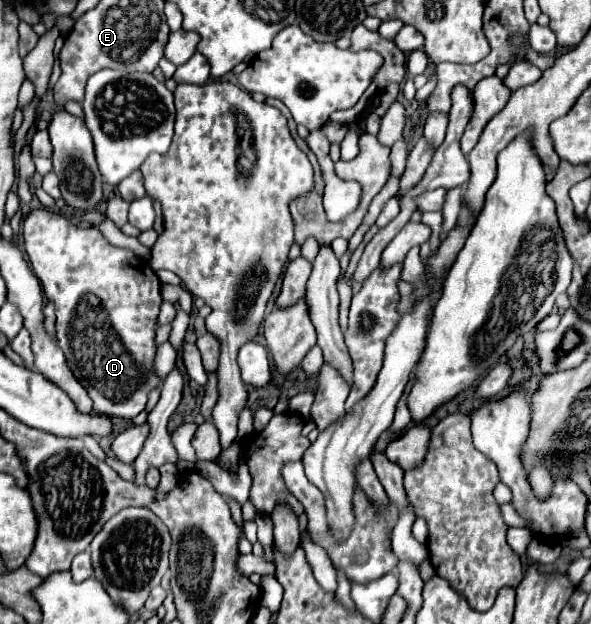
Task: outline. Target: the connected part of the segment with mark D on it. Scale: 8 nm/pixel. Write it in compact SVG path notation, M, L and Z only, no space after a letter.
M34 209L28 213L28 217L24 219L24 227L22 227L22 233L24 233L24 247L26 247L26 253L28 253L28 259L30 259L30 265L32 265L32 271L34 275L40 279L42 283L42 289L46 289L46 299L52 301L56 305L56 339L58 339L58 345L68 361L68 367L70 371L74 373L74 377L80 381L80 385L88 391L90 399L94 401L94 413L96 415L104 415L104 417L122 417L122 419L132 419L136 417L140 411L144 411L146 403L148 403L148 395L152 389L160 387L162 385L162 379L160 377L154 377L154 353L156 353L156 343L154 343L154 337L156 337L156 329L158 329L158 313L160 313L160 303L162 303L162 295L160 295L160 279L156 277L156 273L150 269L148 261L136 257L132 251L128 249L118 249L118 247L112 247L98 229L94 227L88 227L88 229L78 229L76 225L72 225L66 217L58 215L58 213L52 213L48 209Z

